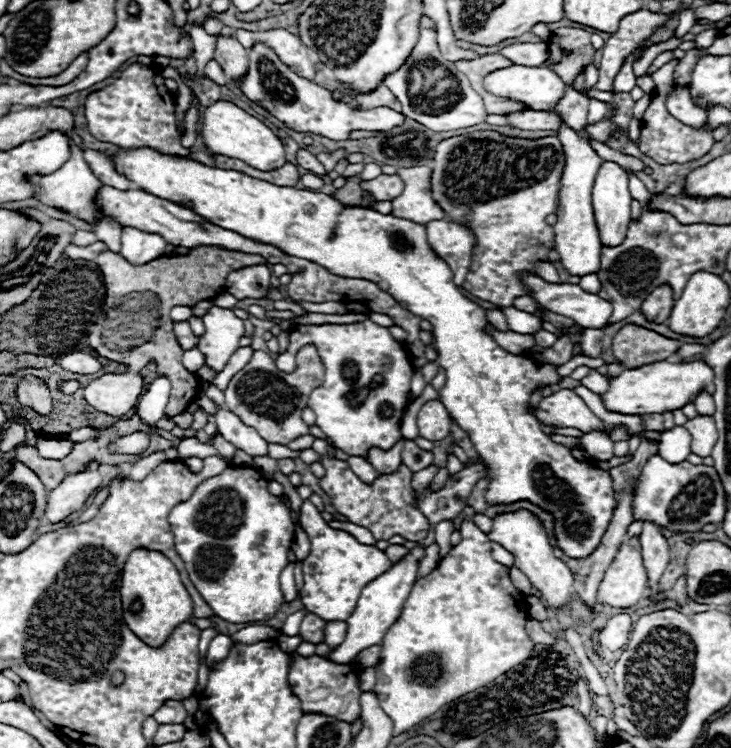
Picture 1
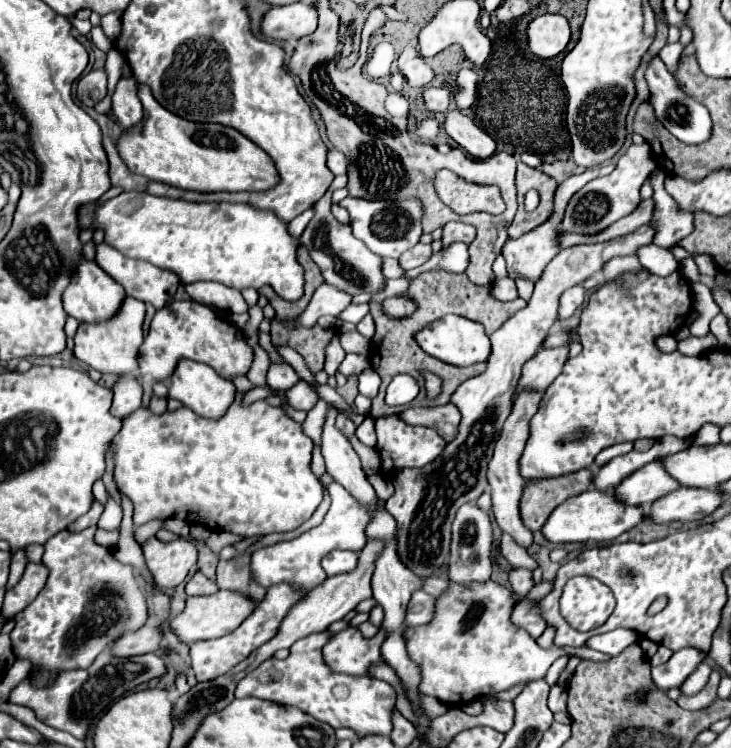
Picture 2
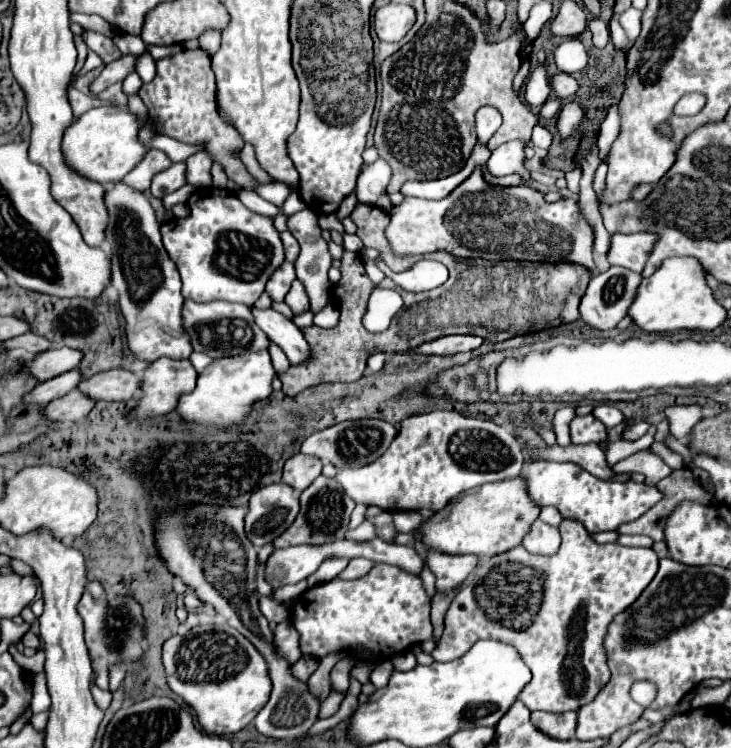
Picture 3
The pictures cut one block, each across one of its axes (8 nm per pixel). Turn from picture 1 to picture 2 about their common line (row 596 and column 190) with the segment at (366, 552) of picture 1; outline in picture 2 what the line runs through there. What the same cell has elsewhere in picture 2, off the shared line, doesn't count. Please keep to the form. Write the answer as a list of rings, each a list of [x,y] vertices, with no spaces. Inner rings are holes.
[[[172,300],[156,312],[150,324],[150,332],[138,350],[138,370],[140,374],[150,374],[154,380],[168,380],[180,358],[210,364],[222,378],[230,380],[234,374],[248,372],[252,366],[252,348],[232,322],[216,316],[208,306],[192,300]]]

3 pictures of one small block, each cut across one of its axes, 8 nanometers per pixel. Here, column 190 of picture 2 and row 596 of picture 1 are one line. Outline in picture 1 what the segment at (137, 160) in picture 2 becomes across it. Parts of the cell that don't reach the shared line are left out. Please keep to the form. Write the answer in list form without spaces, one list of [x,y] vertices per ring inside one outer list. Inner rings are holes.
[[[138,548],[130,554],[122,574],[122,608],[126,626],[152,648],[160,648],[178,624],[194,616],[194,604],[186,592],[178,570],[160,552]]]

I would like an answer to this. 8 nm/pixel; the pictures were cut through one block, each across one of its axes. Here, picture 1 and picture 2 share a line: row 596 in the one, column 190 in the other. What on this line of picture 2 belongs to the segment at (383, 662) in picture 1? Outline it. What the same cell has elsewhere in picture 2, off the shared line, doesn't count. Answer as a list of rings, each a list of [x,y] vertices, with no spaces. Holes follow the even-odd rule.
[[[236,392],[236,398],[232,406],[226,410],[226,414],[218,420],[208,420],[200,418],[194,414],[190,408],[182,406],[178,410],[166,410],[164,414],[154,414],[148,408],[138,408],[128,418],[122,420],[122,430],[116,434],[116,438],[110,442],[110,450],[114,452],[114,482],[120,490],[120,494],[128,496],[134,504],[134,526],[142,526],[150,520],[166,520],[166,518],[180,518],[188,524],[204,524],[210,530],[224,530],[224,532],[234,532],[242,536],[256,536],[256,534],[272,534],[272,532],[290,532],[296,530],[302,522],[306,522],[318,504],[322,502],[322,484],[316,480],[316,476],[310,470],[310,460],[312,460],[312,440],[304,434],[302,424],[294,422],[282,408],[274,408],[268,402],[260,400],[254,404],[242,404],[244,394]]]

